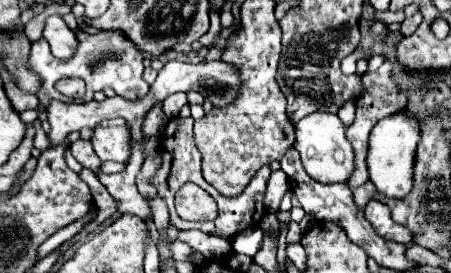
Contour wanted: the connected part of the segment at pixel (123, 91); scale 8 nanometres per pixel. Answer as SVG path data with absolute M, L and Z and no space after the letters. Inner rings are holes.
M78 32L78 52L74 54L72 60L56 60L48 48L48 42L44 38L40 38L38 42L32 44L32 54L30 54L30 68L34 68L34 72L38 72L38 76L42 76L42 88L46 88L46 96L44 98L44 106L46 100L62 100L62 102L70 102L70 98L66 98L64 94L60 94L56 90L56 82L60 78L82 78L86 82L86 96L82 100L72 100L72 102L88 102L92 100L96 90L104 90L104 88L114 88L114 92L126 100L138 100L142 96L146 96L146 92L150 90L150 86L144 82L142 78L142 70L144 70L144 52L138 50L122 32L98 32L98 34L88 34L88 32Z

